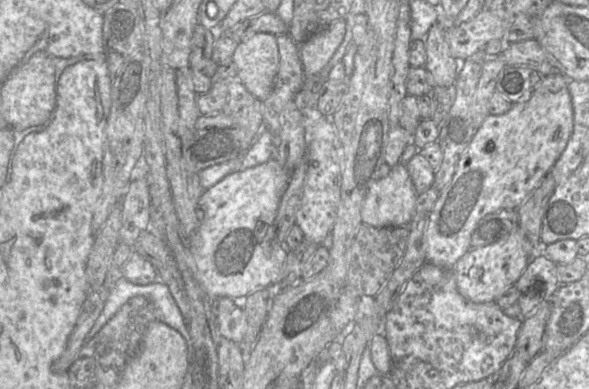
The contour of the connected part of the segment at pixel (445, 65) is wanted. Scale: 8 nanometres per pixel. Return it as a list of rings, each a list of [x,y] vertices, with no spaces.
[[[439,24],[430,27],[424,40],[426,62],[424,67],[429,72],[436,86],[454,86],[460,61],[455,59],[444,37],[444,30]]]

